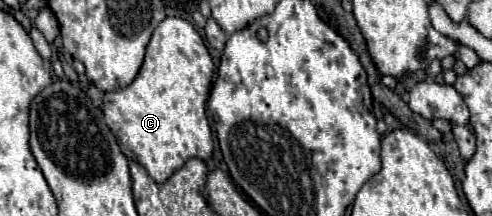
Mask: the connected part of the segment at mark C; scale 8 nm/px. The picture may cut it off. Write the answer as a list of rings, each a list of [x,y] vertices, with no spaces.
[[[166,17],[152,33],[144,65],[136,79],[114,93],[104,93],[104,117],[128,161],[140,163],[148,175],[164,183],[188,159],[210,159],[214,151],[206,101],[214,77],[214,61],[198,31],[180,17]]]

